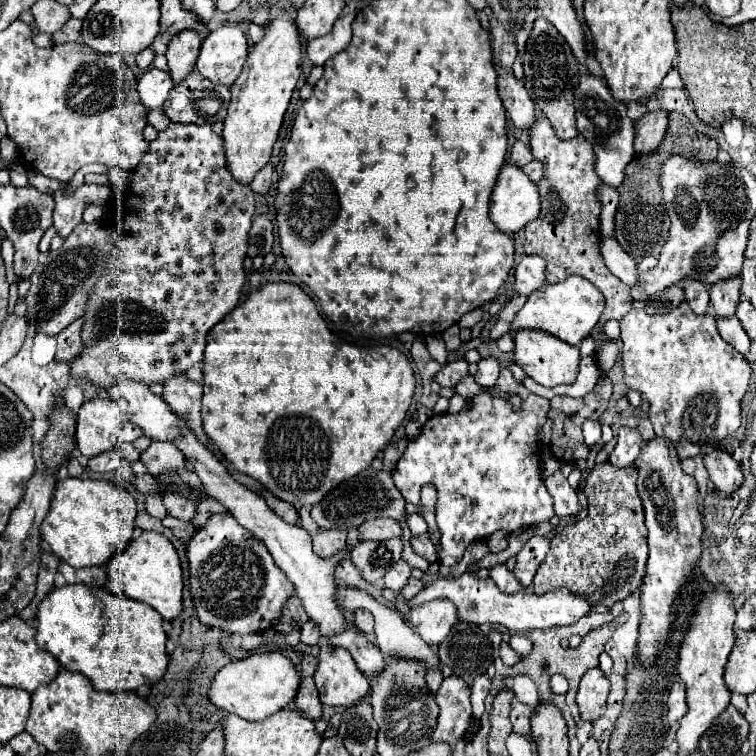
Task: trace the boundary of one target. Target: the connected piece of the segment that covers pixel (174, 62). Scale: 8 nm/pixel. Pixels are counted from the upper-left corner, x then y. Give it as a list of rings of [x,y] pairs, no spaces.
[[[183,30],[175,34],[165,52],[169,62],[169,74],[173,84],[179,84],[187,74],[195,70],[195,60],[201,48],[201,36],[195,30]]]

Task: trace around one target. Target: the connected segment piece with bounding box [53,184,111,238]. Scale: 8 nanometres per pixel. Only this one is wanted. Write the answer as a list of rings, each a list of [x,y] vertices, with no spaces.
[[[91,184],[81,186],[77,190],[57,190],[55,198],[55,212],[53,212],[53,226],[61,238],[67,238],[73,228],[81,224],[83,210],[87,204],[107,204],[111,194],[109,186]]]

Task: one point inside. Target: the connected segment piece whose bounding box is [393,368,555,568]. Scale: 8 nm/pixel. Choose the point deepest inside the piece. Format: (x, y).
(484, 461)

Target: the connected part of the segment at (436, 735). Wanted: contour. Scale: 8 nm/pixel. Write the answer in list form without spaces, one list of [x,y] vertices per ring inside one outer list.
[[[449,676],[443,680],[435,700],[441,712],[431,740],[445,742],[455,748],[471,724],[471,692],[461,678]]]

